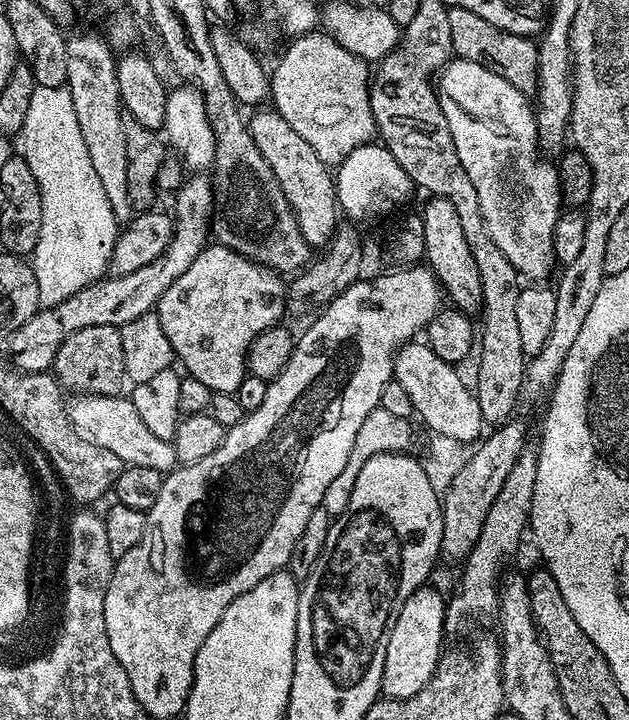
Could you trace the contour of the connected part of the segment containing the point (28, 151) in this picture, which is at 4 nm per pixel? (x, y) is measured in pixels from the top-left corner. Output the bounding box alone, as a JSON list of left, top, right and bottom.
[21,86,120,308]

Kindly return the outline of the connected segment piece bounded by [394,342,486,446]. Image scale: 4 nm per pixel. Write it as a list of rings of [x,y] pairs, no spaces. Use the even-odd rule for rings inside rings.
[[[409,342],[404,345],[396,354],[394,361],[394,380],[395,383],[402,386],[402,390],[406,390],[406,394],[412,403],[413,413],[424,419],[424,424],[428,427],[429,433],[437,432],[444,434],[449,438],[456,438],[458,442],[465,445],[471,445],[473,442],[481,439],[482,433],[485,431],[486,425],[482,418],[482,410],[478,410],[478,402],[476,401],[476,393],[471,387],[464,385],[464,380],[455,372],[453,365],[447,360],[443,360],[435,353],[427,343]]]

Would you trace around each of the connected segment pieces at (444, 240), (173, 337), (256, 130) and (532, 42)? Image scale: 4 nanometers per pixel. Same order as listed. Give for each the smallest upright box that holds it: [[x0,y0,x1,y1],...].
[[422,196,482,314],[155,242,286,392],[247,106,338,246],[449,8,538,94]]

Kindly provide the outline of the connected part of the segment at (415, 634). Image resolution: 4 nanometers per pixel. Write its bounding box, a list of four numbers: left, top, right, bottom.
[380,586,445,700]

